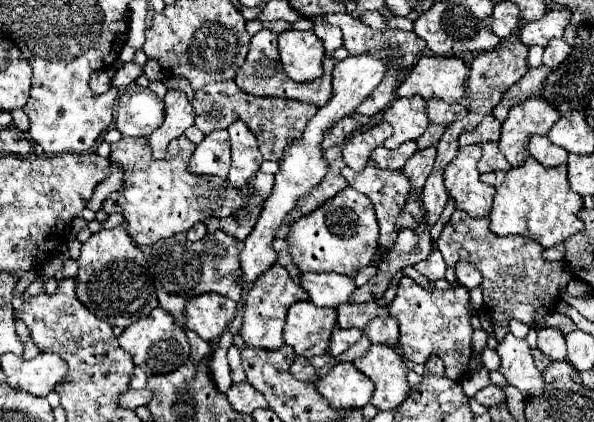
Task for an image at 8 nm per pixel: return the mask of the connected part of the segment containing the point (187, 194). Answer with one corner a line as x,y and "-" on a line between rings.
123,136
117,144
111,144
111,156
109,158
123,168
123,186
121,186
119,192
113,192
103,202
103,210
107,214
121,214
125,218
125,222
129,226
127,232
129,232
131,240
137,246
155,244
161,238
169,238
169,236
175,236
179,232
187,232
195,222
201,222
201,220
205,220
209,216
215,216
215,218
231,216
243,206
245,198
251,196
251,190
247,186
237,190
223,178
193,176
191,172
187,172
187,162
189,162
189,156
192,156
195,148
195,144
191,144
185,136
181,136
181,138
177,138
177,140
173,140
169,144
169,152
167,152
167,156
163,160
155,160
153,154
151,154
147,138

